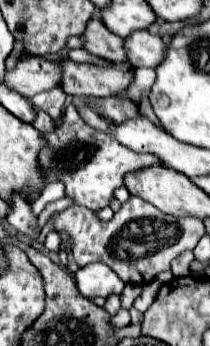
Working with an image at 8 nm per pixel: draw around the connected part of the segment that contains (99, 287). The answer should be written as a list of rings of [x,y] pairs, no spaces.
[[[101,263],[85,265],[75,273],[77,289],[83,297],[109,297],[113,293],[121,293],[125,283],[107,267]]]

